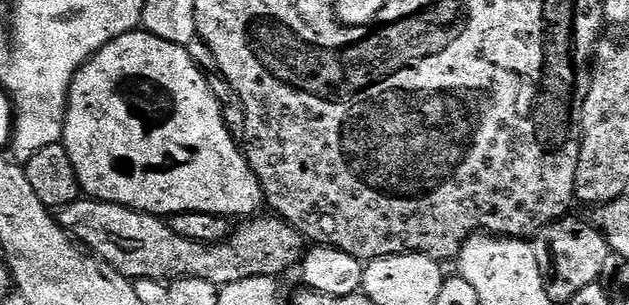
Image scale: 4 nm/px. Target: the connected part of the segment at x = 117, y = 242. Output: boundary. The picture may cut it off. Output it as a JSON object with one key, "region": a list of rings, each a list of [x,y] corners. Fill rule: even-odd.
{"region":[[[77,200],[59,209],[56,214],[58,222],[66,229],[66,233],[81,243],[91,255],[101,258],[116,272],[131,280],[151,278],[169,284],[176,278],[195,278],[208,280],[213,286],[221,288],[236,284],[236,280],[248,280],[252,276],[282,276],[285,270],[290,270],[293,266],[295,269],[301,263],[308,249],[301,232],[277,216],[251,216],[239,221],[221,242],[197,242],[184,240],[184,236],[176,236],[169,221],[163,220],[159,215],[147,214],[115,202],[85,201]]]}

